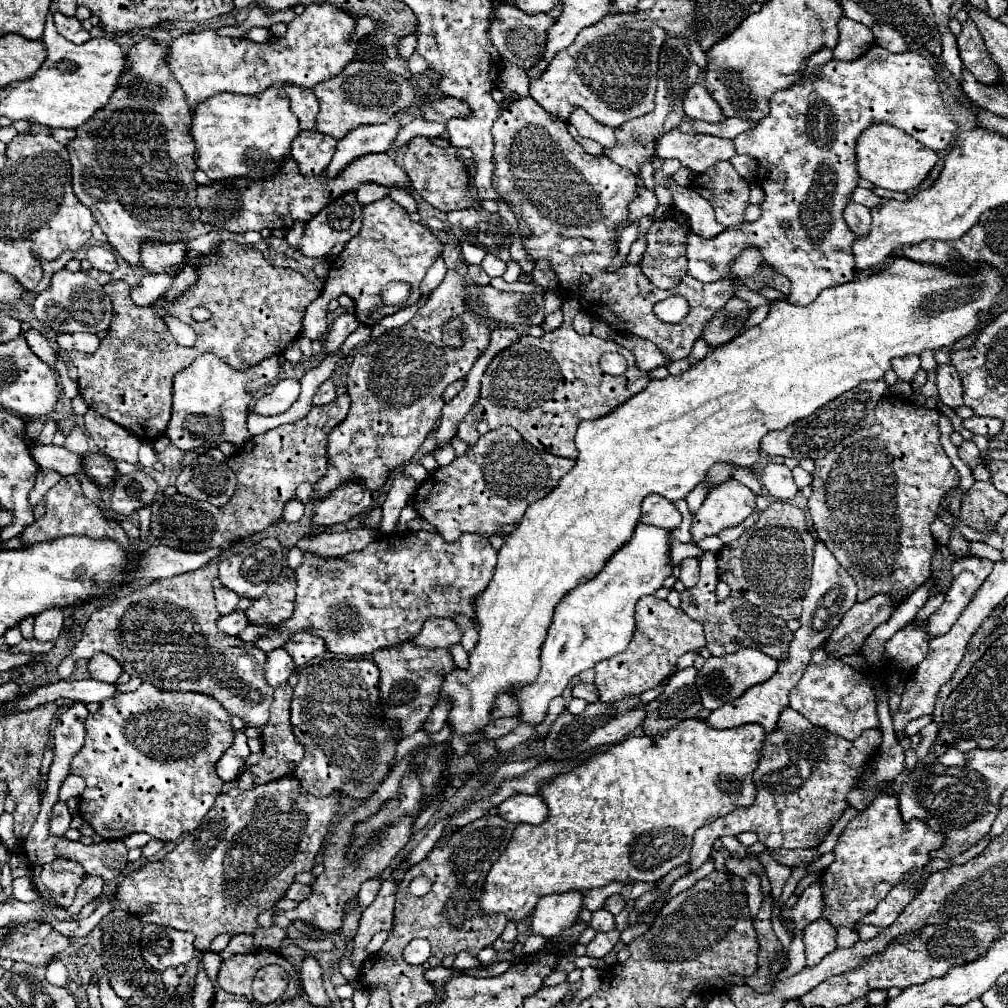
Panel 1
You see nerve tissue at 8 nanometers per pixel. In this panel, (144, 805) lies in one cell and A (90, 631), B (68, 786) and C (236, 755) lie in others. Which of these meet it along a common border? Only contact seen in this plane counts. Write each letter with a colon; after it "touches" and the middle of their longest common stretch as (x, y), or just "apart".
A: touches (191, 691)
B: touches (82, 779)
C: touches (220, 757)

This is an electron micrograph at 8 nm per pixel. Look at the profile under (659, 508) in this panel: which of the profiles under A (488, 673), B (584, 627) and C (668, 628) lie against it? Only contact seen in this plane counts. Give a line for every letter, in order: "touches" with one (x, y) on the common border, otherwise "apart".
A: touches (653, 493)
B: touches (655, 524)
C: apart

